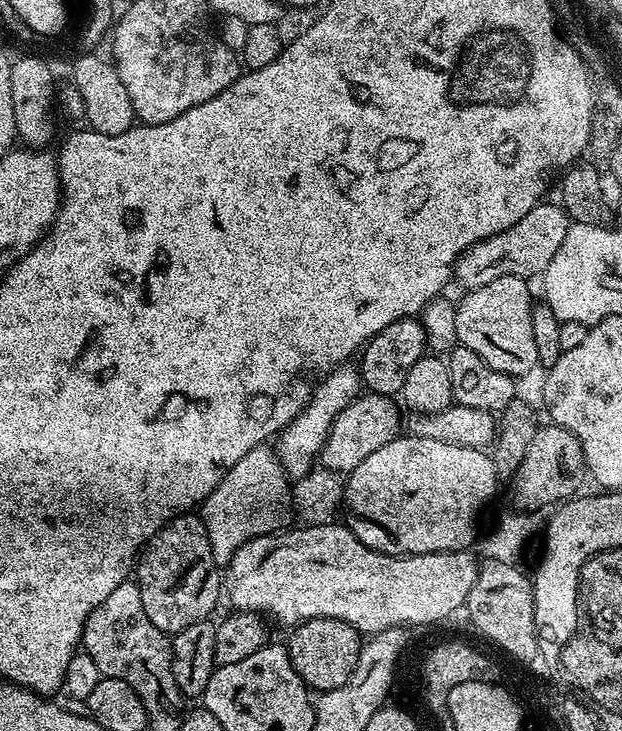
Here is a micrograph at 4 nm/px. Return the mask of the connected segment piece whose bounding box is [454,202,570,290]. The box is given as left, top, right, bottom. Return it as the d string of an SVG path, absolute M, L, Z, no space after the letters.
M541 202L534 205L514 226L494 234L490 238L471 244L456 261L455 279L461 280L465 289L486 286L494 278L523 276L532 278L535 272L547 273L550 262L558 254L570 227L570 219L559 203Z

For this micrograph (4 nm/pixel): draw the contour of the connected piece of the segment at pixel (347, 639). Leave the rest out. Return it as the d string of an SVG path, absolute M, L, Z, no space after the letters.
M314 618L302 620L291 629L286 643L286 651L296 673L304 679L309 689L323 694L342 686L350 678L360 657L361 633L346 622L334 618Z

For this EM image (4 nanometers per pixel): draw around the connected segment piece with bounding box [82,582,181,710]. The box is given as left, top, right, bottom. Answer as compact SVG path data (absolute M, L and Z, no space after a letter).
M136 582L120 584L118 590L113 590L110 598L106 598L106 602L89 614L84 624L82 648L88 651L101 677L126 681L138 695L144 697L149 709L164 708L168 700L181 699L174 682L169 637L146 616Z

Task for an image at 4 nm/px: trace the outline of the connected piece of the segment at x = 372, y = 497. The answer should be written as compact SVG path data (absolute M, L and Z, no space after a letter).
M401 434L394 442L382 446L382 450L374 450L366 462L359 464L354 471L346 476L346 510L348 506L347 528L352 531L368 548L394 556L425 556L431 552L455 552L464 550L473 543L472 531L476 528L476 511L496 492L498 477L493 457L487 451L466 446L454 446L446 442L434 442L434 438L418 438L411 434Z

